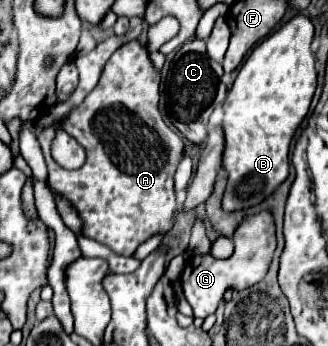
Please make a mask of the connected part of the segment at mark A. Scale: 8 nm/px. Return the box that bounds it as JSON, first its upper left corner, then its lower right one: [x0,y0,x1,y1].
[39,42,183,256]

